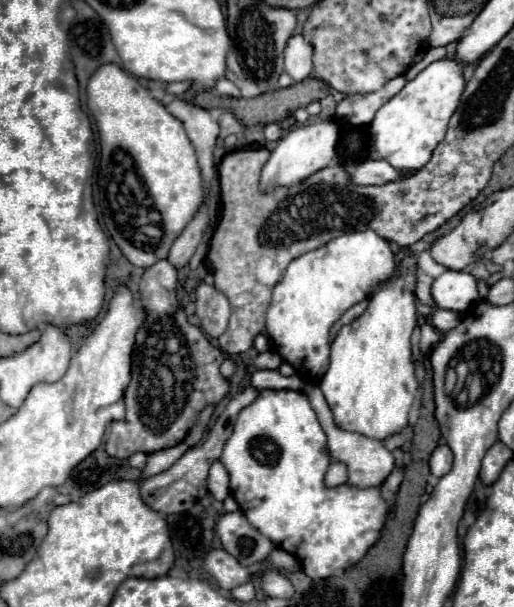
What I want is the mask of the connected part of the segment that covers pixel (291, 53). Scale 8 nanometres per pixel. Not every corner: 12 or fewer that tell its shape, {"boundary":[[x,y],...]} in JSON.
{"boundary":[[292,35],[284,49],[284,71],[302,81],[312,73],[312,47]]}

